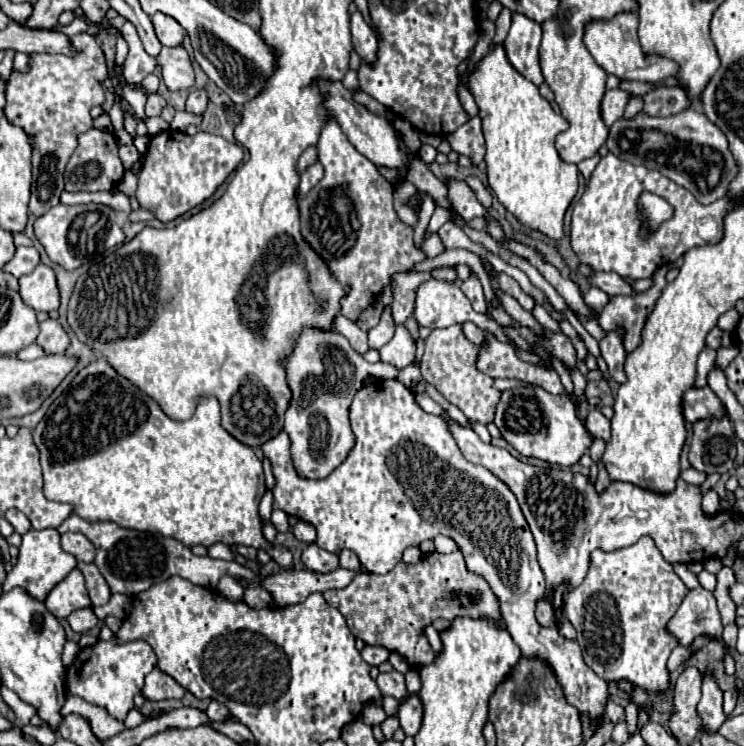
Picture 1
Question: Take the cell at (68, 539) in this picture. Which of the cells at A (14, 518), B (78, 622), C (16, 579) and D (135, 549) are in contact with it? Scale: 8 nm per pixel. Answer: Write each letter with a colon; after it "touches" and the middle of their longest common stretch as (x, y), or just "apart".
A: apart
B: apart
C: touches (67, 551)
D: touches (87, 539)

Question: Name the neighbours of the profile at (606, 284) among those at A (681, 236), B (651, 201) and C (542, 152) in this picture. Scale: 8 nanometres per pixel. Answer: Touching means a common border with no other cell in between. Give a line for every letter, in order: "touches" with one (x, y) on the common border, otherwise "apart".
A: touches (613, 272)
B: apart
C: apart

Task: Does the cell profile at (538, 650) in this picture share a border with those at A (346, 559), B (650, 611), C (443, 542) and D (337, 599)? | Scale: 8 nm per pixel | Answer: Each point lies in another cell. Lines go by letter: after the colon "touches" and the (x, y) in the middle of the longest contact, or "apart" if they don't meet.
A: touches (355, 555)
B: touches (587, 664)
C: touches (449, 537)
D: touches (485, 579)

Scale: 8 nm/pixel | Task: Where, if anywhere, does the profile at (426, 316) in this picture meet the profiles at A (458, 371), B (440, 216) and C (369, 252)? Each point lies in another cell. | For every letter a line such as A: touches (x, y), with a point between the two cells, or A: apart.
A: touches (446, 327)
B: apart
C: apart

